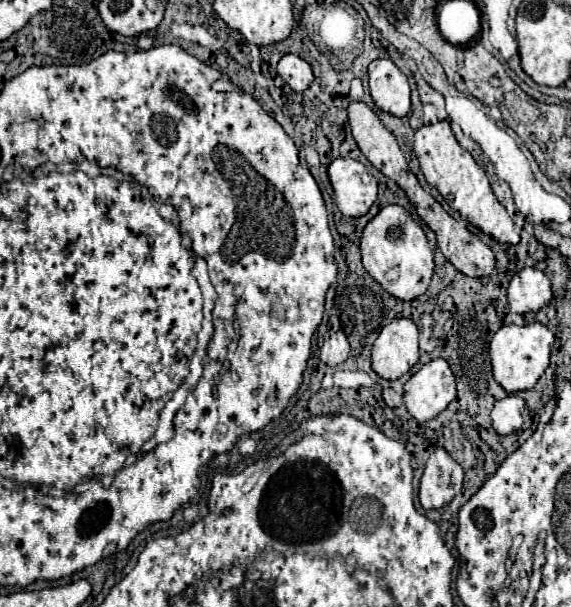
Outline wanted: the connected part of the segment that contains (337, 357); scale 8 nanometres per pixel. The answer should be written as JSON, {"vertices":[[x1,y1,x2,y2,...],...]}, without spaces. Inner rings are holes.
{"vertices":[[337,331,319,351,321,351,321,361,325,365,339,365,349,357,349,341,343,331]]}

